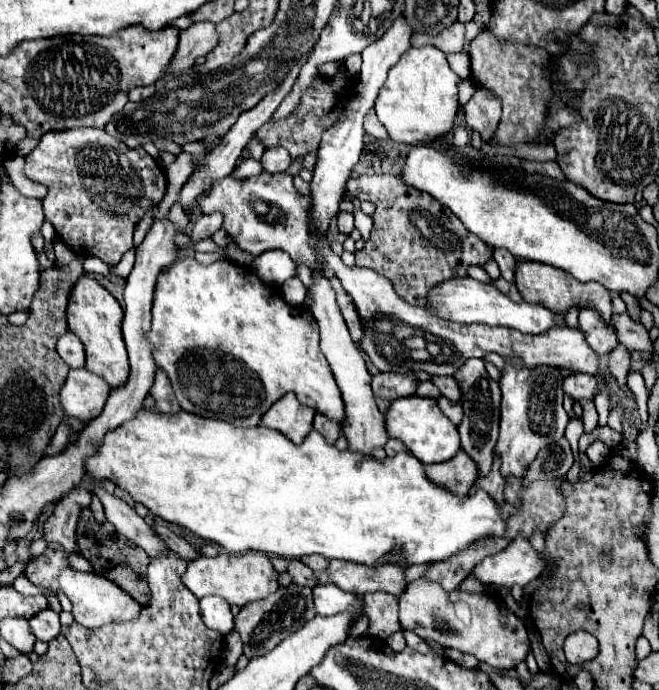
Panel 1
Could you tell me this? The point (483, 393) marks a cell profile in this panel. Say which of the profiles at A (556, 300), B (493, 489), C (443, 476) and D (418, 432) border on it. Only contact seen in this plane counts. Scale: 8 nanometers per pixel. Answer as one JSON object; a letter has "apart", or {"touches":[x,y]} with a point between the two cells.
{"A":"apart","B":{"touches":[489,469]},"C":{"touches":[472,459]},"D":{"touches":[459,437]}}

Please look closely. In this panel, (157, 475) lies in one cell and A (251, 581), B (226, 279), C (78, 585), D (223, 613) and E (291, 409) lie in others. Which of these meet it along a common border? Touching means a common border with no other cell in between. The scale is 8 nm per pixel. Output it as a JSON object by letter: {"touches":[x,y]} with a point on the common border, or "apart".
{"A":{"touches":[247,552]},"B":{"touches":[218,419]},"C":"apart","D":"apart","E":{"touches":[285,435]}}

